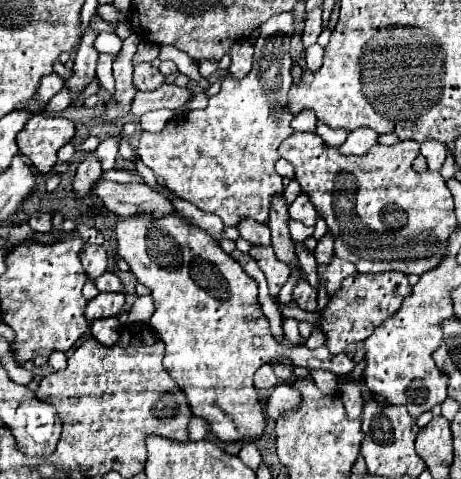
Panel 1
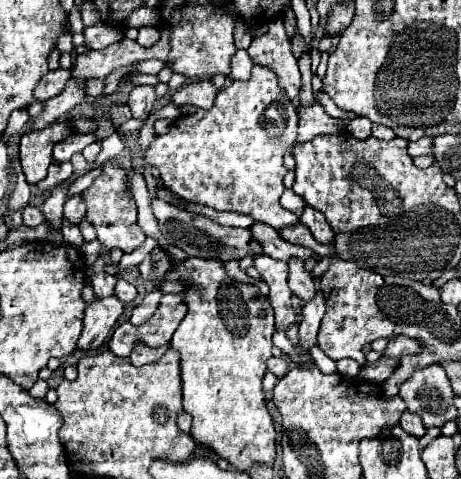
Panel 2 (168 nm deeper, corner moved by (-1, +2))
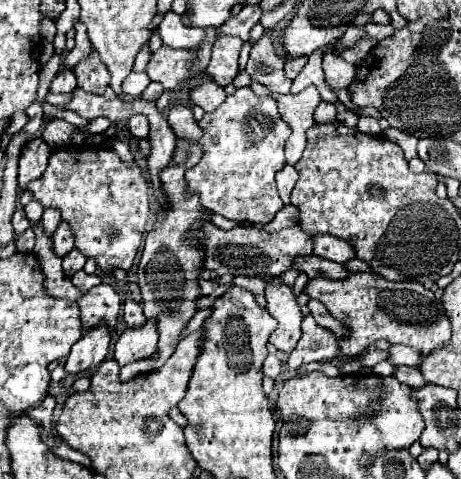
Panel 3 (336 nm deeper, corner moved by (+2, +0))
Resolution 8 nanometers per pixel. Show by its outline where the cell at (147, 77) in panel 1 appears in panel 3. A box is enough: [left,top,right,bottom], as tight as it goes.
[129,115,149,139]

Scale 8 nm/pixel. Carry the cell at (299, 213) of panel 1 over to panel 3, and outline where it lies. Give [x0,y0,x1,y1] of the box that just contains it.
[313,235,355,263]

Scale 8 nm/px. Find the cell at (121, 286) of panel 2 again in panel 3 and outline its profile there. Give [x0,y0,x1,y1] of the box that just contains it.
[123,301,147,327]

